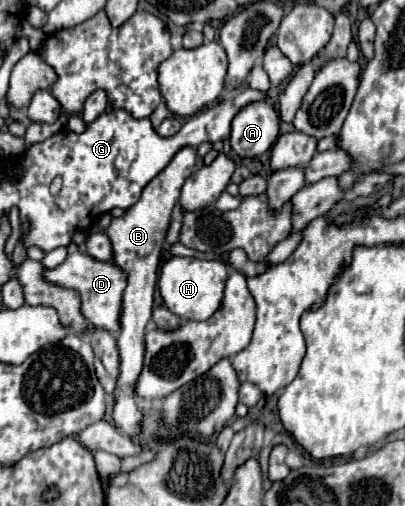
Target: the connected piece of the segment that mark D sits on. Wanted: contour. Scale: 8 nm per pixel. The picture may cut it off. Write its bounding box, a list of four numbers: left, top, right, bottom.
[44,244,126,334]

